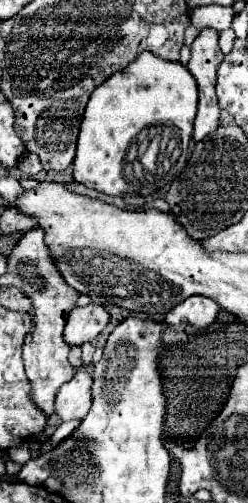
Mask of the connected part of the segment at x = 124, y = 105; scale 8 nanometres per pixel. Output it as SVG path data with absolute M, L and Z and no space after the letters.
M141 53L133 65L127 65L125 69L113 73L107 81L103 81L89 97L89 103L85 107L85 115L81 121L81 131L77 139L77 155L73 161L73 179L77 183L83 183L85 187L91 187L95 191L101 191L105 195L145 195L143 187L131 185L123 177L123 165L125 165L125 153L129 149L131 139L147 129L147 127L177 127L179 129L179 141L181 151L187 155L187 147L193 133L193 119L197 113L197 83L193 75L187 71L185 65L179 61L165 61L161 57L153 57L153 53Z

